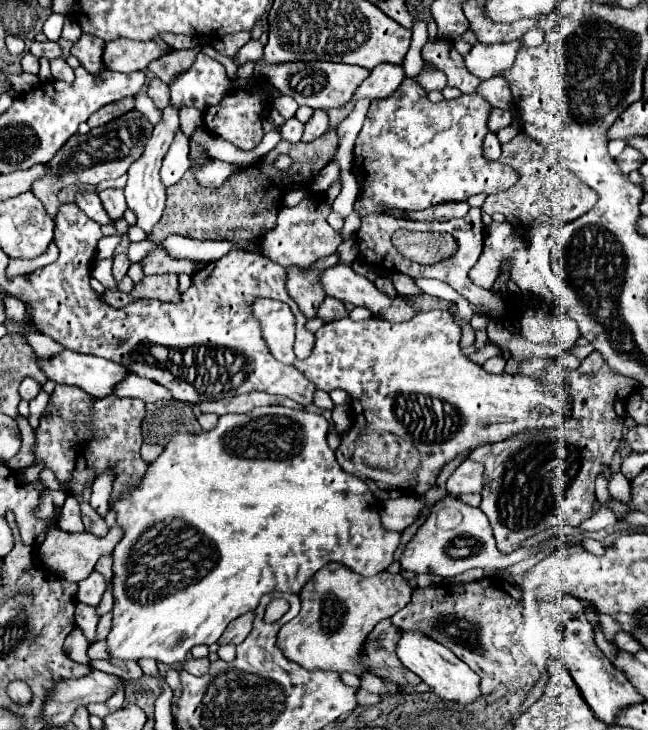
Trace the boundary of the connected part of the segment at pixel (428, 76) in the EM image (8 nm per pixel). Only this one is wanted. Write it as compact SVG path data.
M423 64L423 70L415 76L415 82L417 82L421 88L425 88L427 92L429 92L429 90L439 90L439 92L441 92L441 90L447 86L443 72L437 72L437 70L431 68L429 64Z

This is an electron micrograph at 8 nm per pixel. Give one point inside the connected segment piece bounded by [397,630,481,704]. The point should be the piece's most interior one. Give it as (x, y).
(435, 664)

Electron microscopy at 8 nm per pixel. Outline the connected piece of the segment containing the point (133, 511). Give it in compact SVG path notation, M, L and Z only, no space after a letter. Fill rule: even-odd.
M261 406L261 408L253 408L247 414L223 414L219 418L219 424L209 432L201 432L201 434L183 432L175 436L163 448L163 452L153 462L147 464L147 470L139 480L139 484L135 488L129 488L127 494L121 494L117 502L109 506L109 510L117 514L119 528L123 528L123 540L119 540L119 544L113 550L115 602L113 602L113 626L107 636L107 652L111 658L119 658L119 660L153 658L163 664L181 664L185 662L185 656L193 646L197 644L209 646L217 642L231 620L235 620L237 616L249 610L255 610L263 594L269 594L273 590L297 594L303 588L303 584L327 562L341 562L361 576L373 576L377 572L383 572L393 562L401 534L387 532L381 528L379 514L377 514L379 502L375 500L373 492L369 492L363 480L345 472L337 464L335 454L327 446L327 428L329 424L321 414L313 414L307 410L293 410L285 406Z

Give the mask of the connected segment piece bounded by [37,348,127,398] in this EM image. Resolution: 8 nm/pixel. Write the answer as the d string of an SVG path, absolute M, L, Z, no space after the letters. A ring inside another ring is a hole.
M63 350L51 358L37 358L49 380L59 384L73 384L83 388L87 394L103 398L113 392L113 386L125 378L127 370L105 358L87 356L71 350Z

